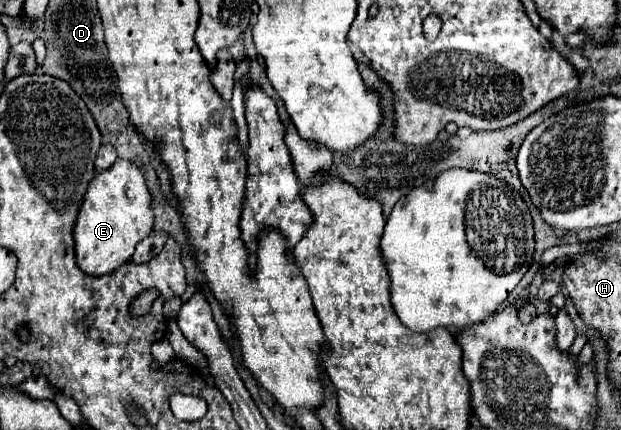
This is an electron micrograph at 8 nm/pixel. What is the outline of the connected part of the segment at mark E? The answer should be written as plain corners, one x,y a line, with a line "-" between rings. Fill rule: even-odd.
118,159
112,169
98,173
96,179
92,179
88,185
74,227
78,267
88,275
102,277
116,271
124,261
128,263
136,243
152,231
154,211
150,203
152,199
144,175
134,163

